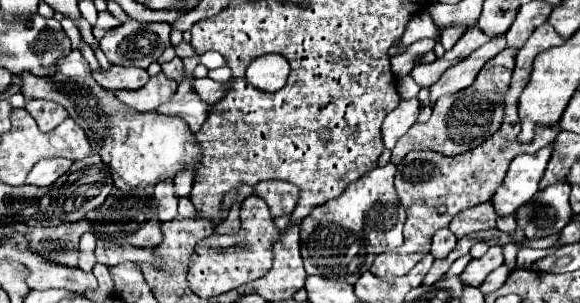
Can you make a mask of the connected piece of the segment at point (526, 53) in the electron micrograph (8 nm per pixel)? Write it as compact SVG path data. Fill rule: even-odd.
M544 22L540 28L534 30L534 34L524 44L524 48L518 50L510 90L504 96L504 122L502 122L500 130L492 138L488 138L488 142L484 142L476 150L470 150L468 154L460 154L456 158L444 158L442 154L436 154L432 150L420 150L420 152L410 152L402 160L402 164L398 166L398 174L396 174L396 192L398 192L400 202L406 208L406 216L408 216L406 224L404 224L404 244L396 252L380 254L374 260L374 264L370 268L370 272L374 276L388 280L388 278L404 276L406 272L410 272L430 252L430 242L432 242L432 236L436 230L448 228L450 220L458 212L478 206L482 202L488 202L492 198L492 194L496 192L496 186L500 186L500 182L504 180L504 174L508 172L512 158L516 158L518 154L536 154L540 148L554 142L554 138L558 134L556 126L538 126L534 142L530 142L530 144L518 142L518 134L520 134L518 98L530 80L532 60L540 52L560 46L562 42L564 40L552 30L552 26L548 26Z

